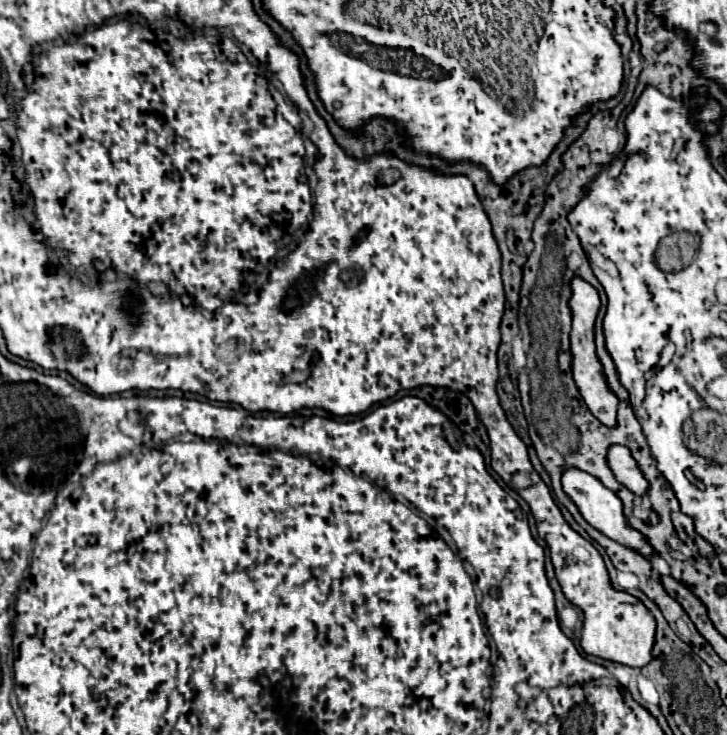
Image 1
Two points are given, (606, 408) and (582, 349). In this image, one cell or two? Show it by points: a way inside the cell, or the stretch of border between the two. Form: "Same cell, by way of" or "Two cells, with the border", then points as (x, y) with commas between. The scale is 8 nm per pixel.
Same cell, by way of (586, 379)

